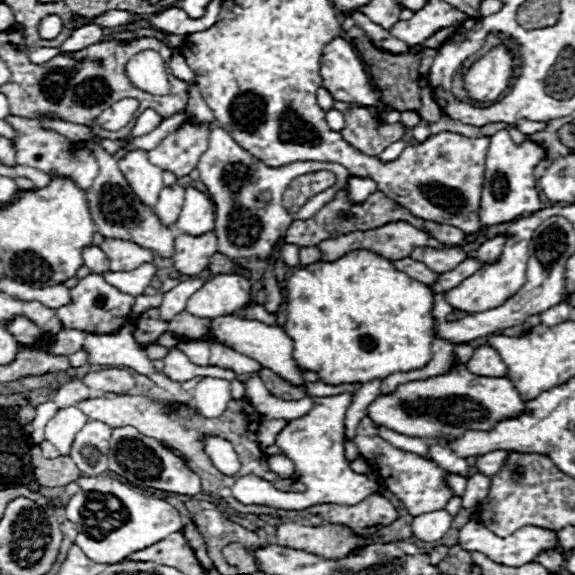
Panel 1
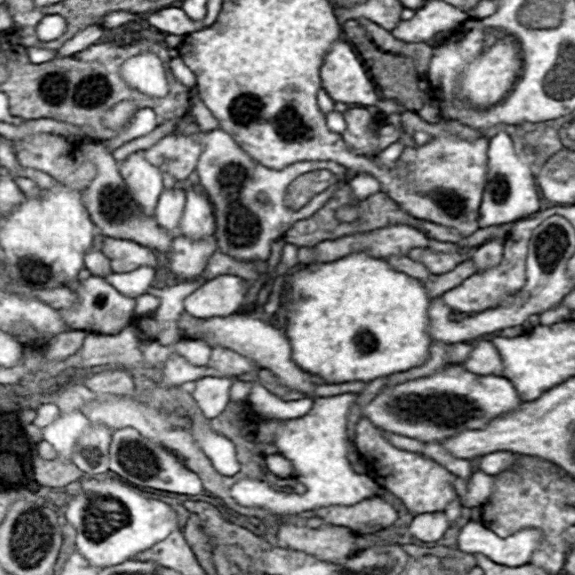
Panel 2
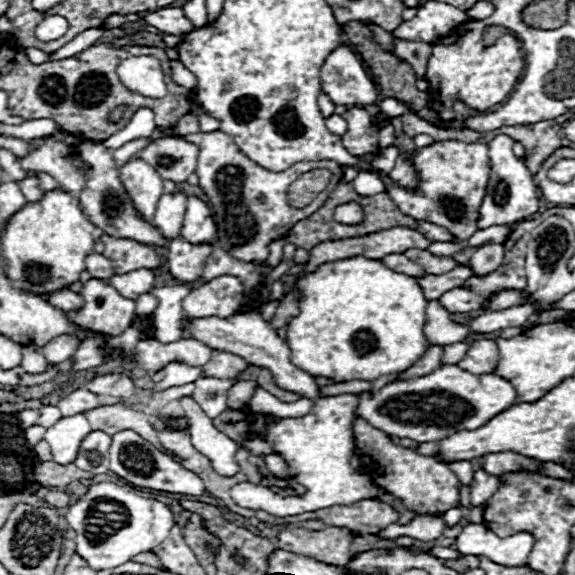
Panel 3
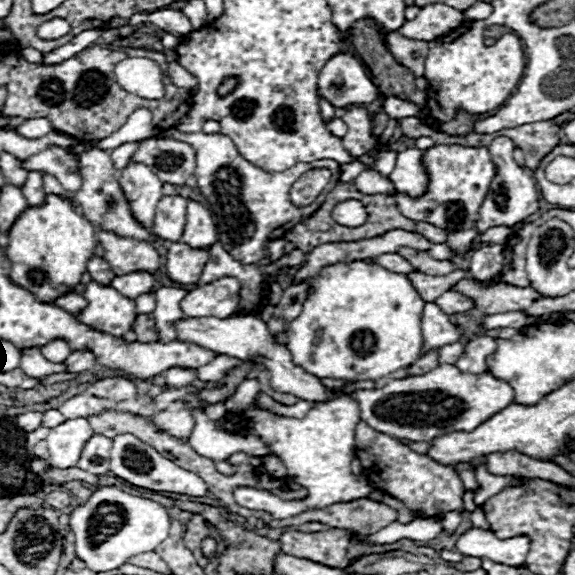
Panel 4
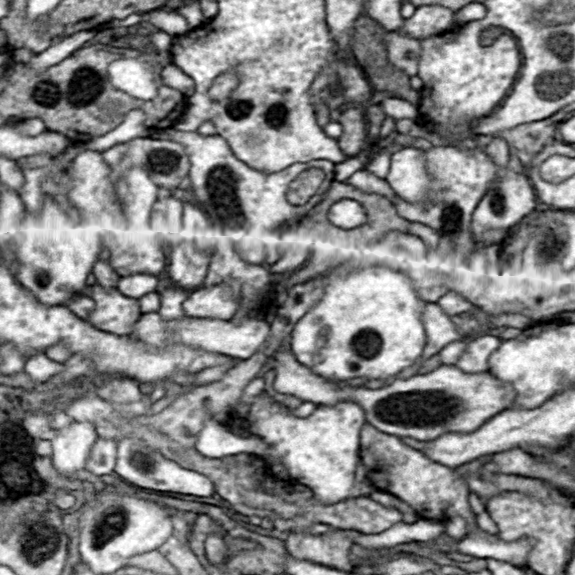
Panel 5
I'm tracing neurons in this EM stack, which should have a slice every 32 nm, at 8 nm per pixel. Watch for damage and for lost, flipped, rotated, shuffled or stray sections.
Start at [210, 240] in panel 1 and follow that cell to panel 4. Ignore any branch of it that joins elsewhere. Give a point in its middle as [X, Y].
[185, 266]

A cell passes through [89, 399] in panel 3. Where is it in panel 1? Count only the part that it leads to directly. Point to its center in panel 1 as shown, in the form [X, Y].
[73, 392]

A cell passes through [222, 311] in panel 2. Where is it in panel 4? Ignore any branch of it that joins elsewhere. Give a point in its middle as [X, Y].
[219, 300]

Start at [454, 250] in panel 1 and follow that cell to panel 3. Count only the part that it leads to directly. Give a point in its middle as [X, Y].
[432, 265]

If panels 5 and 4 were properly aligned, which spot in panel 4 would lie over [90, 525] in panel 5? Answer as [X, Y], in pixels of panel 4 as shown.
[85, 525]

